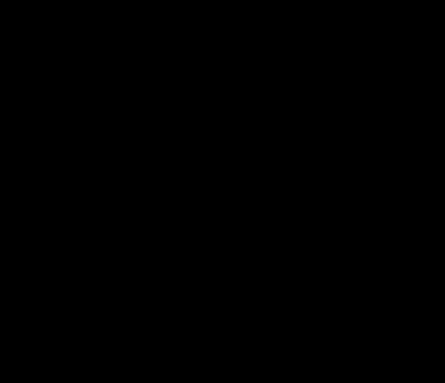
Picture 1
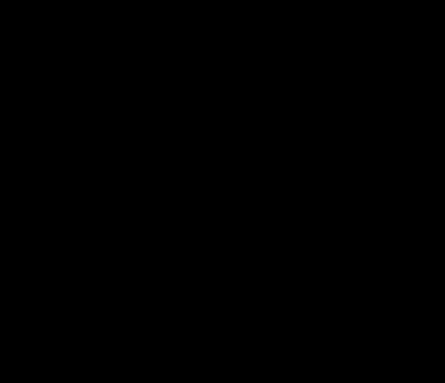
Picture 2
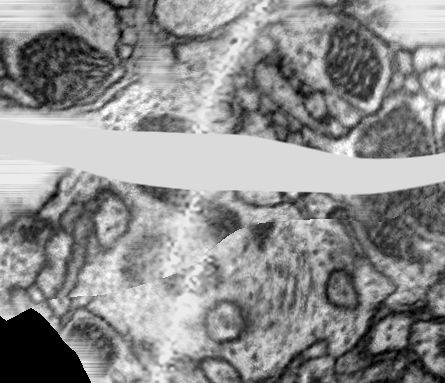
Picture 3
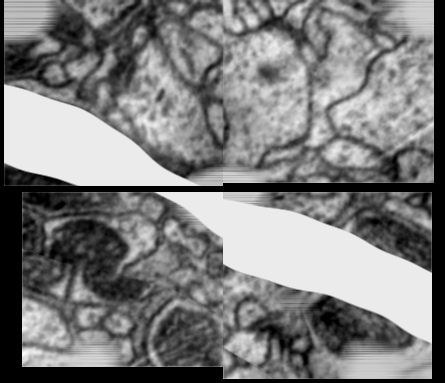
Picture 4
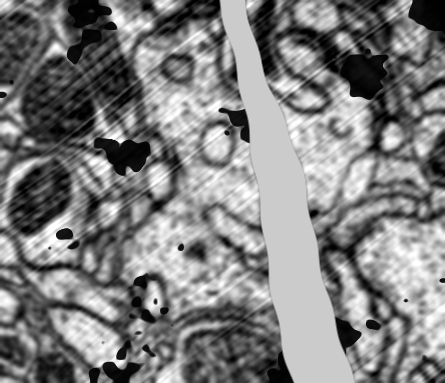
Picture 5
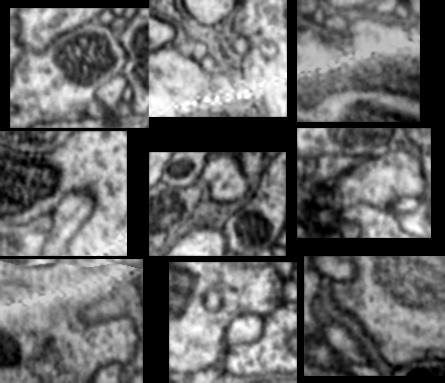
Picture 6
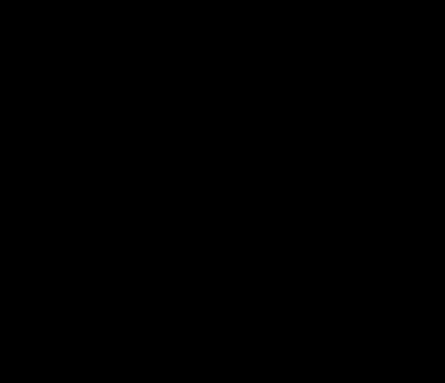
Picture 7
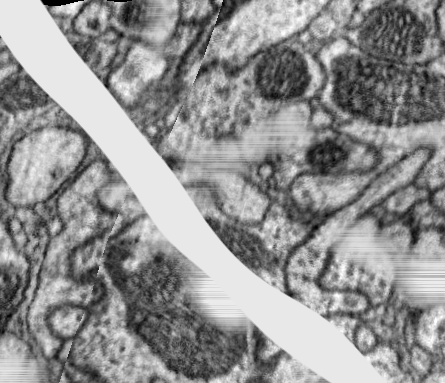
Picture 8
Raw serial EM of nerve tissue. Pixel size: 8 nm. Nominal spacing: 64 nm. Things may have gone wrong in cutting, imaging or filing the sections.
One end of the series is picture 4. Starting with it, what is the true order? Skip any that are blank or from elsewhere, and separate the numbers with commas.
4, 5, 3, 6, 8

